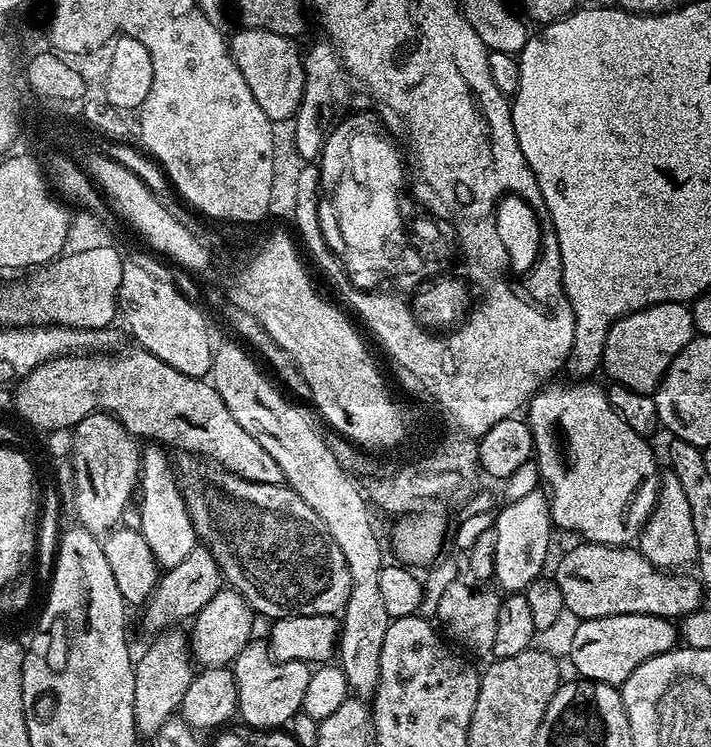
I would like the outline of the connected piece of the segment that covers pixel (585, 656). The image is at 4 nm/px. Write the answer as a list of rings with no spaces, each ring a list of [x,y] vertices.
[[[614,614],[606,618],[590,618],[581,620],[575,625],[577,628],[572,632],[572,641],[568,644],[568,656],[572,659],[572,664],[576,667],[575,675],[585,680],[602,682],[619,686],[638,670],[642,662],[654,658],[663,652],[669,652],[671,648],[677,647],[678,628],[669,617],[651,616],[650,614]]]

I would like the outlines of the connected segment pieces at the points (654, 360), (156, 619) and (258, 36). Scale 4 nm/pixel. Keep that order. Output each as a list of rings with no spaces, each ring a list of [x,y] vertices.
[[[665,302],[629,312],[621,320],[615,320],[606,334],[603,371],[608,371],[609,381],[630,390],[655,393],[670,362],[692,341],[693,335],[692,310],[688,304]]]
[[[198,546],[190,550],[190,554],[186,554],[186,559],[178,562],[178,566],[167,569],[161,575],[156,589],[152,591],[152,597],[143,605],[144,624],[152,634],[171,629],[179,625],[176,624],[179,620],[195,618],[202,610],[202,606],[206,606],[206,602],[210,602],[210,598],[214,598],[214,594],[221,590],[222,577],[218,562],[214,562],[212,552],[207,546]]]
[[[240,26],[230,36],[232,57],[238,70],[242,70],[242,78],[246,78],[246,86],[250,86],[250,94],[254,94],[254,102],[258,102],[258,106],[262,106],[262,114],[274,122],[291,121],[302,102],[304,58],[302,48],[296,43],[293,37],[247,26]]]

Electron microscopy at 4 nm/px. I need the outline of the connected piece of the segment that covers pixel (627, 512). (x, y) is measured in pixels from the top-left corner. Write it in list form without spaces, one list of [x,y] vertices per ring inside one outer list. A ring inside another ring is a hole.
[[[592,382],[556,383],[545,384],[526,405],[534,463],[540,469],[540,478],[552,511],[552,523],[559,531],[561,528],[564,532],[577,532],[581,541],[590,544],[609,544],[611,548],[635,545],[660,496],[662,471],[648,445],[651,443],[645,437],[634,434],[634,430],[622,422],[618,410],[610,406],[603,387],[588,384]]]

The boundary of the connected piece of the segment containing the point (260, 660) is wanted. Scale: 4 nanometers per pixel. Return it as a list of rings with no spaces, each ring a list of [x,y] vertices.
[[[250,642],[231,665],[236,679],[236,710],[252,730],[280,730],[304,707],[306,686],[310,686],[313,669],[302,660],[282,662],[273,658],[267,643]]]

